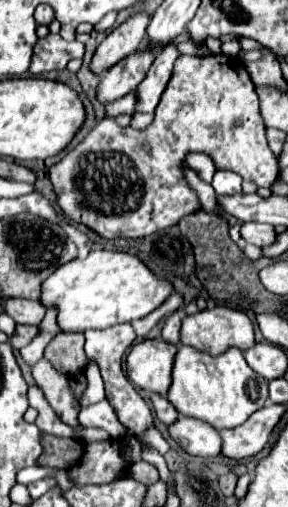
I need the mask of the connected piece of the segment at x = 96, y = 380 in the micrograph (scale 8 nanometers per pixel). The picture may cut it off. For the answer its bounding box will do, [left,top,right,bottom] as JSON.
[80,360,104,408]

